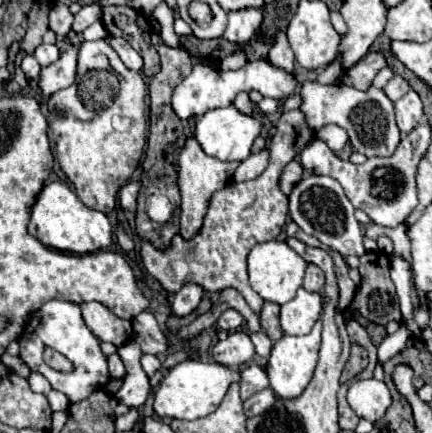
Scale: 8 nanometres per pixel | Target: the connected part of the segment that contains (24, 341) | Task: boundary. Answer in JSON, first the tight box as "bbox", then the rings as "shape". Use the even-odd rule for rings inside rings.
{"bbox":[19,300,111,402],"shape":[[[63,300],[45,302],[33,314],[31,322],[27,324],[23,336],[19,338],[19,346],[21,346],[21,352],[19,352],[21,360],[33,372],[43,374],[49,380],[49,384],[55,390],[63,392],[71,402],[81,402],[81,400],[89,398],[95,390],[103,390],[111,378],[109,370],[107,370],[107,356],[101,352],[99,340],[85,326],[81,310],[73,302],[63,302]],[[45,346],[49,346],[49,348],[61,352],[65,358],[69,358],[69,362],[73,364],[73,370],[69,374],[65,374],[65,372],[55,372],[53,368],[45,368],[45,362],[43,362],[43,348]]]}

